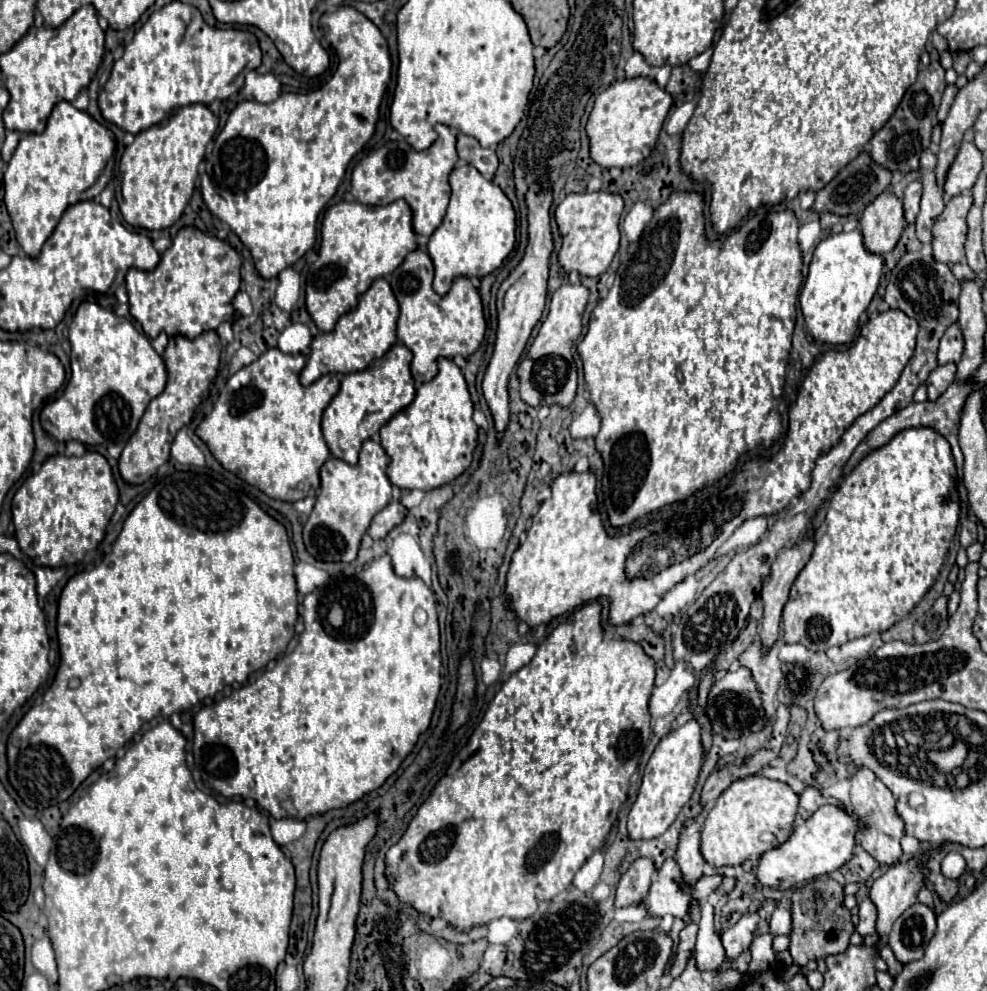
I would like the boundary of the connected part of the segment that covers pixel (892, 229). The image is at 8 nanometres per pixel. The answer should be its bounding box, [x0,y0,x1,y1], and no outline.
[861,191,907,255]

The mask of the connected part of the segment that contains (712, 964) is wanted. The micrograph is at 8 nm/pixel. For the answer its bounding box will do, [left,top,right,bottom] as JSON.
[695,903,725,969]

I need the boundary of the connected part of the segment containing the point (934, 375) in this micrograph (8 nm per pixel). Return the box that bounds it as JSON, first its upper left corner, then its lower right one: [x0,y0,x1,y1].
[925,363,955,401]

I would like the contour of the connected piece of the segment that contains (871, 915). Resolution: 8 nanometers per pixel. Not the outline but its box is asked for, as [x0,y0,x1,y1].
[857,899,877,935]

